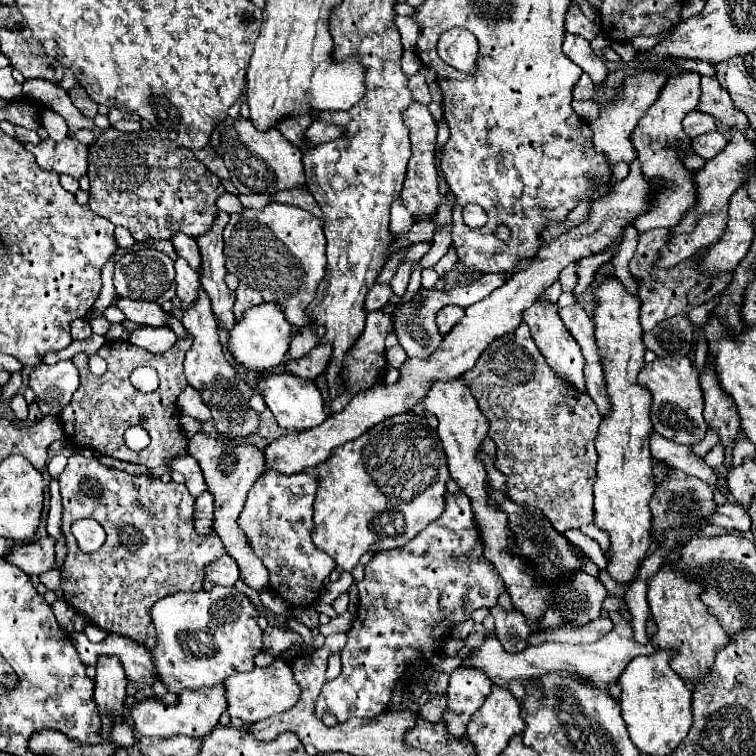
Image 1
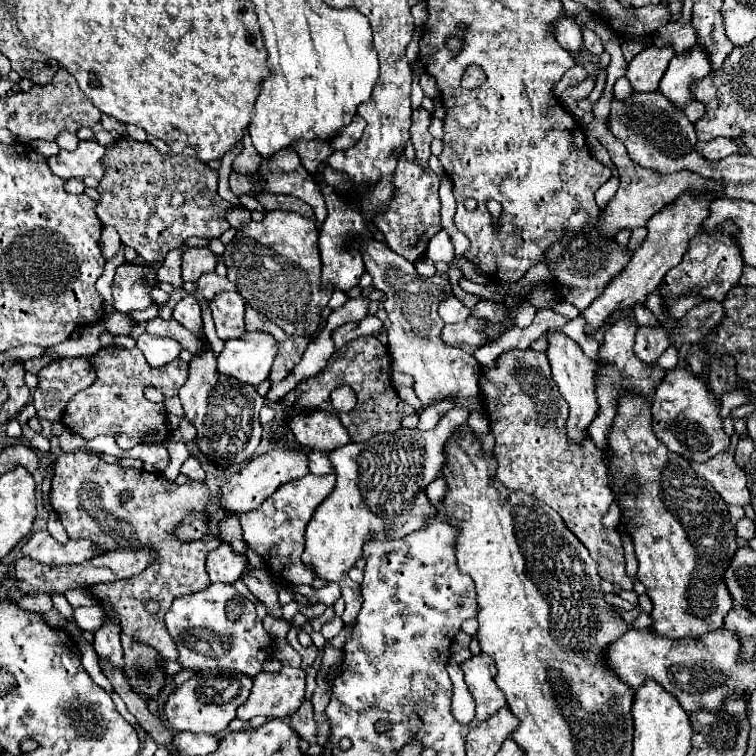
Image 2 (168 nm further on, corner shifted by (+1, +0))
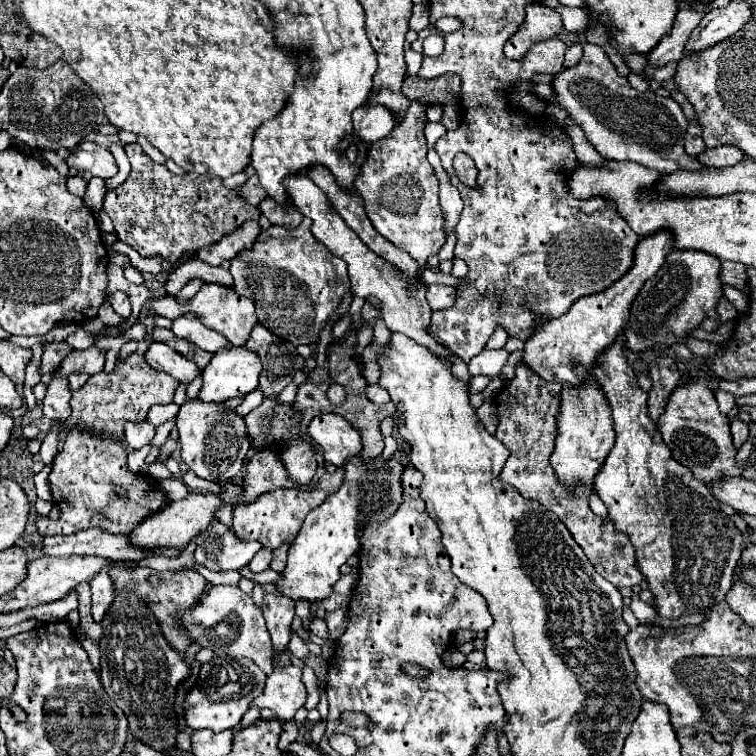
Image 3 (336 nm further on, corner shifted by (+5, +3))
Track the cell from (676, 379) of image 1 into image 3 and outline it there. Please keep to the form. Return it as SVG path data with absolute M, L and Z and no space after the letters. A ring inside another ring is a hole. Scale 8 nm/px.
M689 381L685 387L677 387L669 397L657 427L665 445L671 449L673 459L689 467L693 477L701 479L705 485L719 483L725 477L741 477L741 469L735 459L737 449L733 447L729 431L729 417L719 411L717 399L707 385Z

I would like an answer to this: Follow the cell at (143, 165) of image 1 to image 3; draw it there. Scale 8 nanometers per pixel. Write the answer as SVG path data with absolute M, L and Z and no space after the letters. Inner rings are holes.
M137 143L129 145L129 159L129 179L105 195L103 211L111 217L119 239L141 257L159 255L173 263L183 253L197 253L201 247L217 243L247 219L259 221L261 217L257 207L249 205L239 191L229 193L218 177L194 173L173 175L165 165L151 161Z

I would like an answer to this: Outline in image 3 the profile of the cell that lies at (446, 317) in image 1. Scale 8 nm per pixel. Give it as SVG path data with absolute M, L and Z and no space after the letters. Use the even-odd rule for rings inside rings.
M433 283L433 285L429 285L429 287L427 287L427 303L431 305L431 309L433 309L433 311L453 307L455 297L457 297L455 287L441 285L441 283Z

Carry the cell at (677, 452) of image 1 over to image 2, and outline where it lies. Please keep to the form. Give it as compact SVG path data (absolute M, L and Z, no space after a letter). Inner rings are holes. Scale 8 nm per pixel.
M735 431L731 437L731 446L729 450L725 450L725 454L713 456L709 462L689 462L689 464L693 464L695 472L701 478L705 478L727 504L745 506L751 502L751 496L747 490L745 472L735 464L734 460L739 439L739 434Z

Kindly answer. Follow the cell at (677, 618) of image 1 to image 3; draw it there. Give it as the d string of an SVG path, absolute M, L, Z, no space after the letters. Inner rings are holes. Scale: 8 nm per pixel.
M623 339L611 343L607 351L597 355L595 367L591 369L591 377L599 383L611 407L617 435L617 441L603 469L595 477L595 491L607 505L609 517L615 527L631 537L631 543L635 545L637 567L649 581L649 587L655 595L657 613L673 619L691 613L709 613L717 601L725 599L725 593L733 585L733 569L747 543L743 539L743 533L735 527L733 519L719 509L711 489L705 483L697 481L687 467L679 465L671 457L669 447L663 443L655 423L647 415L647 393L639 387L635 371L629 367L623 353L623 345Z

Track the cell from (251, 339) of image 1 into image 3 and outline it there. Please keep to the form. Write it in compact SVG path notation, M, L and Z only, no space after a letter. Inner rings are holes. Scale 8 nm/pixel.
M247 347L221 349L213 355L211 363L203 369L203 385L199 391L199 399L203 403L225 403L227 399L233 397L245 397L247 393L257 389L259 373L261 373L261 361Z

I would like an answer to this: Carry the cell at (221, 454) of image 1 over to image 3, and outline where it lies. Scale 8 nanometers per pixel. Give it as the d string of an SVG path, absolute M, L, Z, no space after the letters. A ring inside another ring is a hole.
M267 593L263 599L263 615L273 641L273 655L287 651L291 639L291 621L295 617L295 603L281 595Z

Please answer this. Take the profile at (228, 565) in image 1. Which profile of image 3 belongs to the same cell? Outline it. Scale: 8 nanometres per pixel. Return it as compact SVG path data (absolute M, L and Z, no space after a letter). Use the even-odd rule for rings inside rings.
M213 521L211 527L201 531L201 535L195 537L195 545L197 563L211 571L241 569L249 565L253 555L263 547L257 541L241 541L233 529L219 521Z

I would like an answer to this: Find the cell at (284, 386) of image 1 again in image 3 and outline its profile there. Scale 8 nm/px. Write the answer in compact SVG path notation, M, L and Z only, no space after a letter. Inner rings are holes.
M319 415L309 423L309 435L323 449L325 461L343 467L345 459L359 455L363 449L361 433L349 425L341 415Z

